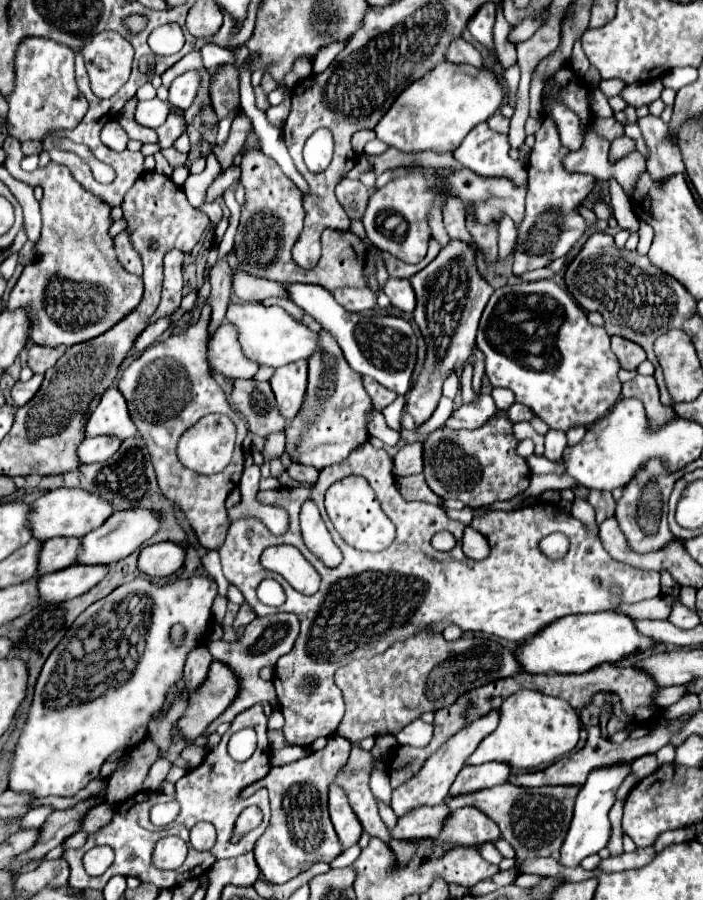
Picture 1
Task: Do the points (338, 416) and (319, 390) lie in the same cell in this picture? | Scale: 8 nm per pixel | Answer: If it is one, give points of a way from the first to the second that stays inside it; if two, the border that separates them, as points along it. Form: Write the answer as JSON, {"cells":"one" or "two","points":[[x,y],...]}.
{"cells":"one","points":[[328,405]]}

